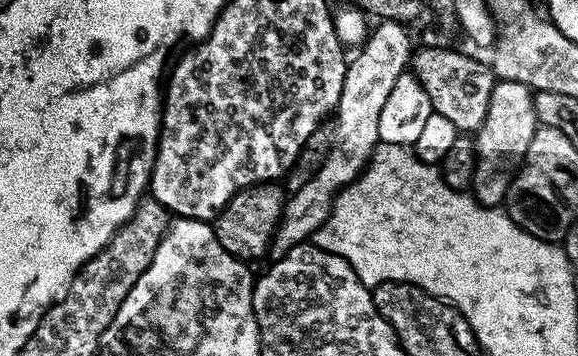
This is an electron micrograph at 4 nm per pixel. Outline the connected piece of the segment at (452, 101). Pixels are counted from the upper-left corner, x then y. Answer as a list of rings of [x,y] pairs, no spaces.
[[[437,44],[424,46],[421,50],[419,47],[413,53],[410,70],[422,84],[422,88],[426,88],[426,96],[430,96],[430,104],[435,113],[446,116],[446,120],[450,120],[450,124],[454,124],[457,131],[475,132],[486,120],[486,108],[490,104],[490,92],[496,87],[497,79],[487,61],[479,62],[478,59],[471,58],[468,54],[459,54],[458,51],[452,49]]]

